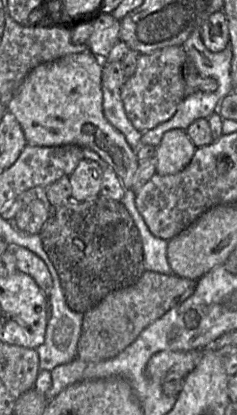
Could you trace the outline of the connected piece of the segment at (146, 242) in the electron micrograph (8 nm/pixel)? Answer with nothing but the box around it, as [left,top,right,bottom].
[121,189,173,275]

